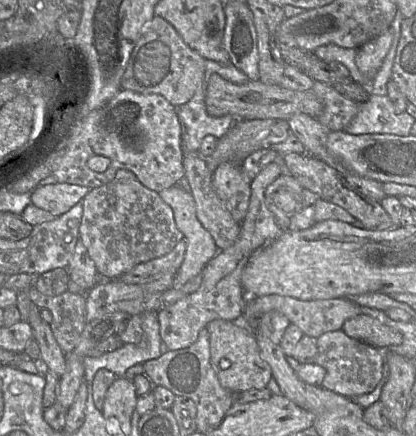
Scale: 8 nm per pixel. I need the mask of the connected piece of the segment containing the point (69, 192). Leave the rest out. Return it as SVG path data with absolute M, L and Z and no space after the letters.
M59 182L37 186L31 192L31 204L58 217L82 201L89 190L85 186Z

